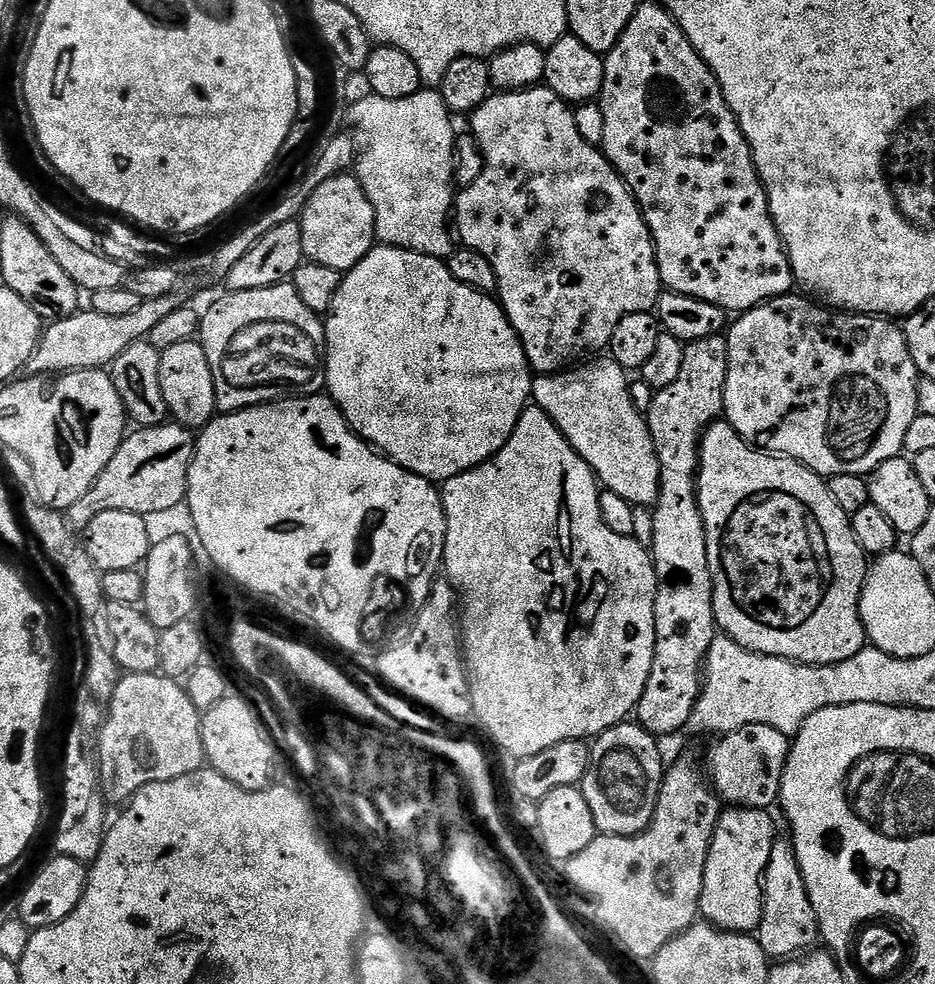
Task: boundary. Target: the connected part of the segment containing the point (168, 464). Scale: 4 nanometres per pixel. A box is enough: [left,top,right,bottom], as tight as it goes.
[66,422,196,534]

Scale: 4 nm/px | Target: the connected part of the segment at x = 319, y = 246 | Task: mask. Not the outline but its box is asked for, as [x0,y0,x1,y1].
[298,174,377,274]

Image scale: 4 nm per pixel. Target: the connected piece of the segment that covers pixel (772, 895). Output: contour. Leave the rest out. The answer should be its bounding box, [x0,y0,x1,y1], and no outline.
[758,838,820,962]

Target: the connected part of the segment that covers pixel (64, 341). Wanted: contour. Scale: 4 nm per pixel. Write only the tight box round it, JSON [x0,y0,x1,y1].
[27,294,182,374]

